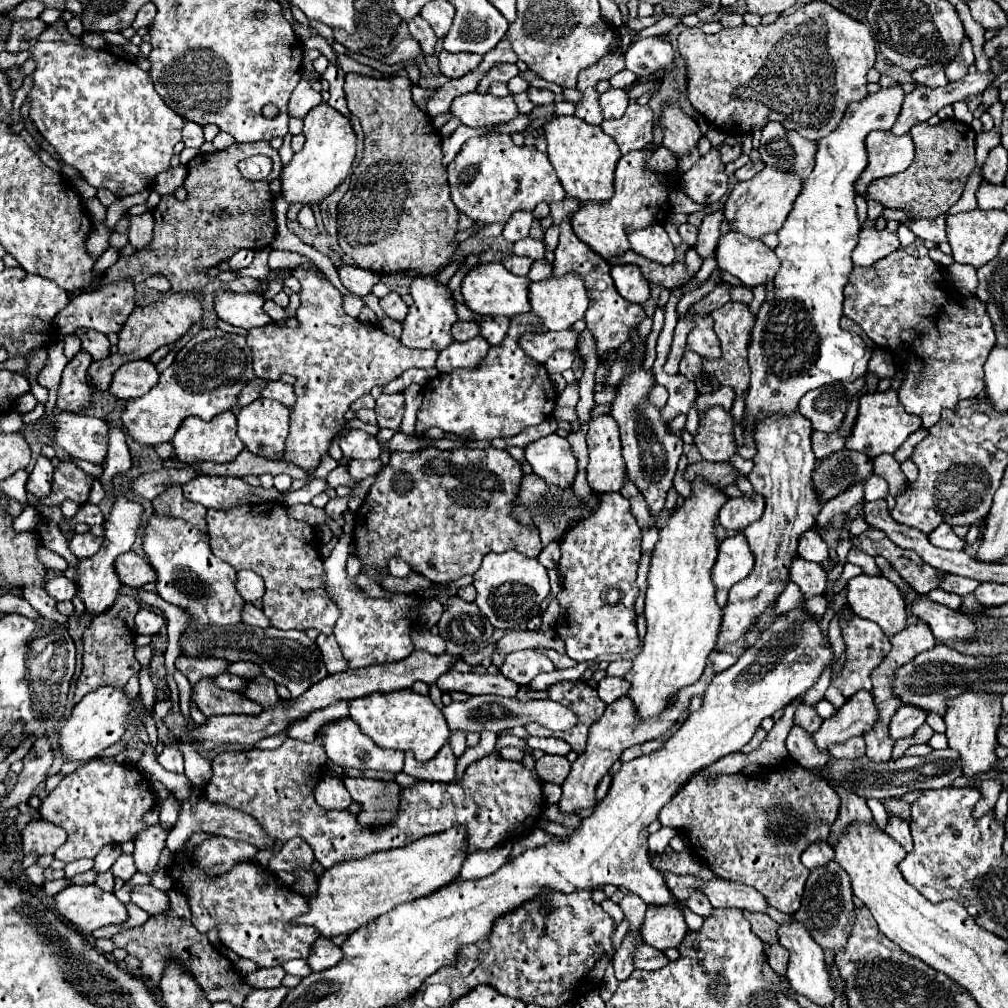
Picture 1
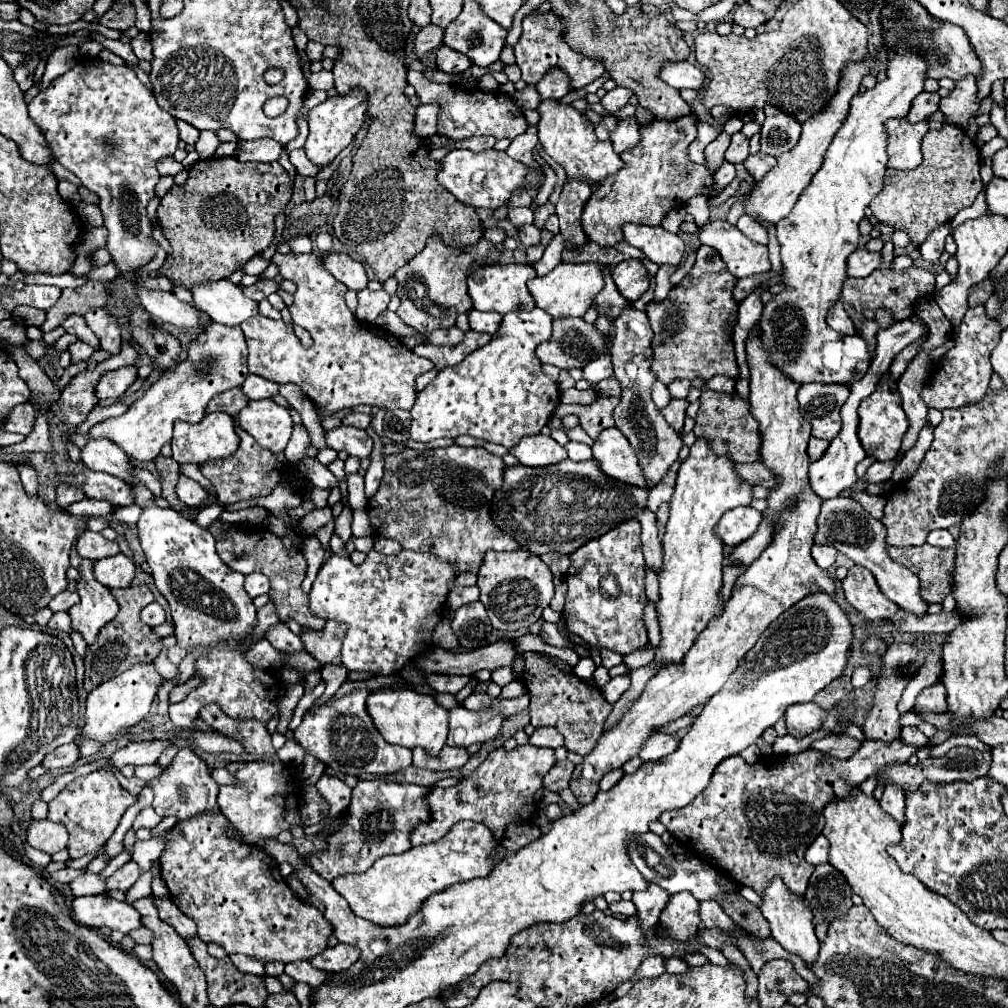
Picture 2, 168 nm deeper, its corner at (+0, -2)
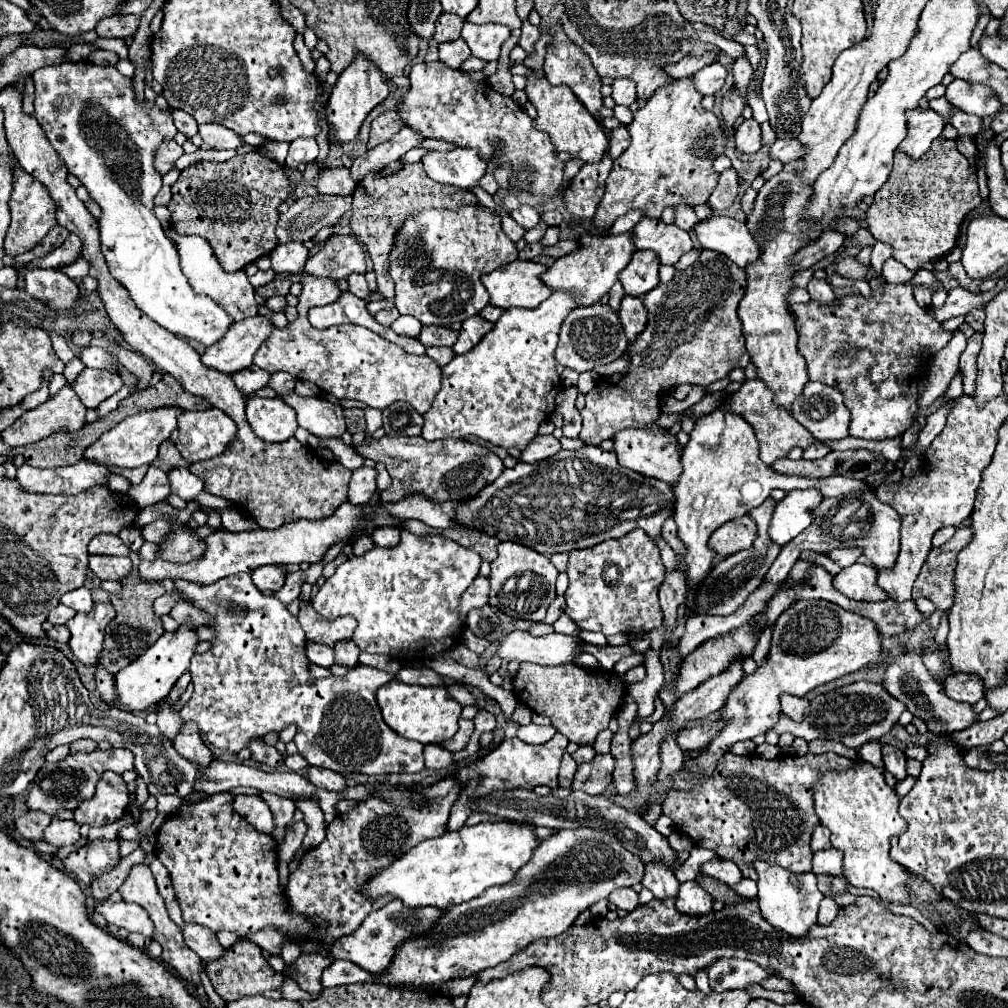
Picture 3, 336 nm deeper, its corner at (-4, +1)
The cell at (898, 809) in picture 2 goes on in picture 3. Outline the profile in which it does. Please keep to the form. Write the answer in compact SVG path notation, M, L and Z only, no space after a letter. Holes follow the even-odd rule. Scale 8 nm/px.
M885 744L883 746L883 762L885 762L885 768L897 778L897 782L903 782L907 778L907 758L901 750Z

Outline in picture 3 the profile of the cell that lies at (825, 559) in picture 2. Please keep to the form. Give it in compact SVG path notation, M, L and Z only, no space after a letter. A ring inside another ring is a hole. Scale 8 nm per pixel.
M843 548L843 550L831 550L829 554L827 554L833 562L837 562L839 566L851 566L851 564L855 564L859 558L861 558L861 550L857 550L857 548Z

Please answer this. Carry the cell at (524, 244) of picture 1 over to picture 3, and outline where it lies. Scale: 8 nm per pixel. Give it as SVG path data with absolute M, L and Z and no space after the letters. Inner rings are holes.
M521 206L521 208L517 208L517 210L513 210L511 212L511 218L519 224L519 226L523 226L525 230L531 230L531 228L535 228L535 224L541 220L541 216L539 216L539 212L535 210L535 208L531 208L531 206Z

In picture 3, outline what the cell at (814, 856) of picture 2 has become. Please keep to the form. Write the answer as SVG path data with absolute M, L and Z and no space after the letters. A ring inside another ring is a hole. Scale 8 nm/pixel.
M817 826L815 832L813 832L813 838L811 838L811 850L819 852L819 850L825 850L825 848L831 848L829 830L825 826Z

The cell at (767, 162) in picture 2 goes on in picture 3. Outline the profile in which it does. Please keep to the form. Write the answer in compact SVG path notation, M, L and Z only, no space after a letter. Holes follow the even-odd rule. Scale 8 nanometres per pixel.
M797 138L775 140L769 148L769 156L771 156L771 160L781 160L783 164L793 162L793 160L801 158L801 144L797 142Z

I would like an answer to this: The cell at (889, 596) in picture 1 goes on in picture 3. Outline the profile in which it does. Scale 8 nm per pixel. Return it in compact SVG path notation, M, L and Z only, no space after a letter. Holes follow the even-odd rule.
M853 564L849 568L843 568L833 584L837 590L841 590L851 600L863 600L863 602L883 602L887 600L887 594L877 584L877 568L871 564Z

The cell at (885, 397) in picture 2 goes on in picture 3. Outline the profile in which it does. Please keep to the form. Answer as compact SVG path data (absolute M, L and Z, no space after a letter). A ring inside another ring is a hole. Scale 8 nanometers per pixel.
M889 284L885 290L873 290L871 298L863 298L861 294L859 296L845 296L841 300L837 300L837 306L817 306L813 302L807 302L807 304L793 304L793 314L797 316L797 332L799 332L799 352L803 354L805 362L807 362L807 370L809 370L809 378L811 380L817 380L817 382L823 382L827 386L833 386L837 390L843 392L843 402L847 406L847 410L851 412L851 426L849 426L849 434L855 436L855 438L865 438L865 440L887 440L887 438L899 438L909 426L911 426L911 420L913 416L917 414L917 396L919 396L919 371L925 373L927 370L927 361L923 357L923 350L928 349L931 354L935 354L937 350L941 350L949 338L951 338L951 332L945 332L941 328L939 322L933 322L933 318L927 316L927 310L921 308L915 298L913 298L913 290L915 286L911 284ZM845 342L849 344L855 344L859 346L859 352L857 352L857 358L829 358L829 354L833 354L833 350L837 350L837 346L845 346Z

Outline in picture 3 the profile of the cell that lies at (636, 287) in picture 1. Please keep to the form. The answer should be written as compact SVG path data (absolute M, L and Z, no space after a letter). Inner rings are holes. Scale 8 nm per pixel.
M637 250L631 262L619 272L619 282L629 296L643 296L659 284L657 256L649 250Z

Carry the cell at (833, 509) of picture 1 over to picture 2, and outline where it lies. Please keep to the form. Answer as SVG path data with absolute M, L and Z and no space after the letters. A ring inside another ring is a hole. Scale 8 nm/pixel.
M897 455L893 461L877 461L877 463L873 463L871 467L869 467L869 471L867 471L867 475L861 479L861 481L865 481L865 483L883 483L883 481L887 481L887 479L891 479L891 473L893 473L893 469L897 467L897 463L903 459L903 455Z

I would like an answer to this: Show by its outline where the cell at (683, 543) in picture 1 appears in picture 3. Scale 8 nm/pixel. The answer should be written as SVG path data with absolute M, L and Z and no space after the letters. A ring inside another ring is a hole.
M723 408L713 410L711 414L699 418L695 422L693 432L689 434L689 442L683 448L681 456L683 472L673 486L675 492L675 510L673 518L677 522L677 536L685 544L687 552L683 556L685 576L687 576L687 594L685 604L691 610L697 600L699 586L713 570L715 552L709 548L711 534L733 518L741 518L749 514L755 506L763 504L773 488L793 490L793 488L809 488L817 486L827 496L841 496L847 492L867 492L873 488L857 478L849 476L829 476L819 480L799 478L799 476L783 476L773 472L759 460L759 446L753 434L753 428L737 414L731 414Z

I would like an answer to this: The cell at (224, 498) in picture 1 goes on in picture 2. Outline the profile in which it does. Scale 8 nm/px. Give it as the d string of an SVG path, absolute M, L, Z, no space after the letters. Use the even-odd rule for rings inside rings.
M179 475L175 493L177 493L177 499L189 507L201 507L201 503L207 499L207 491L187 475Z

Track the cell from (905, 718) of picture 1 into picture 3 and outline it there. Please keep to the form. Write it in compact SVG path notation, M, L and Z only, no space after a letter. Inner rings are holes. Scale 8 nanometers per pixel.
M951 674L943 682L943 690L955 702L977 704L983 698L981 682L977 682L977 678L973 678L973 674Z

